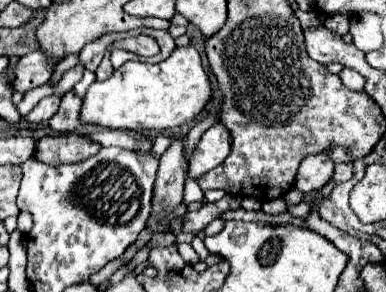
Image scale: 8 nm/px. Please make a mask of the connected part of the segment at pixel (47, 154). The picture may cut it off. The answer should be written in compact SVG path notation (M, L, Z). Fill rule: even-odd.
M64 132L56 136L44 136L36 140L34 160L44 162L48 166L60 166L60 164L76 164L90 156L94 156L100 150L100 146L88 136L78 132Z

